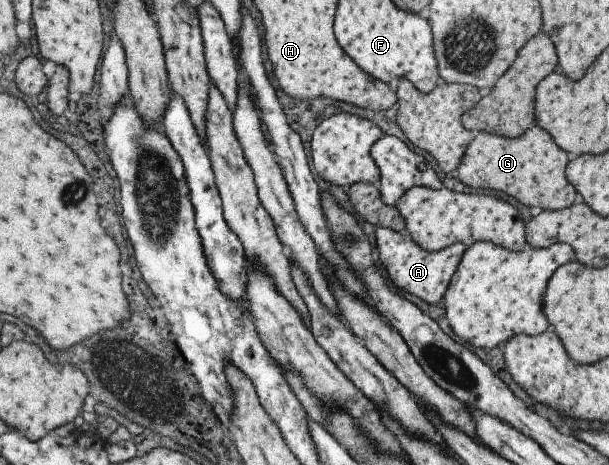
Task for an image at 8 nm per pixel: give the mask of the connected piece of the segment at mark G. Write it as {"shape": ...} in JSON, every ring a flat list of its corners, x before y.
{"shape":[[531,127,515,139,501,139,476,132,453,175,471,189,487,189,511,195,515,201,534,212,562,210,575,201,576,193,564,176,568,161,567,155,539,127]]}

